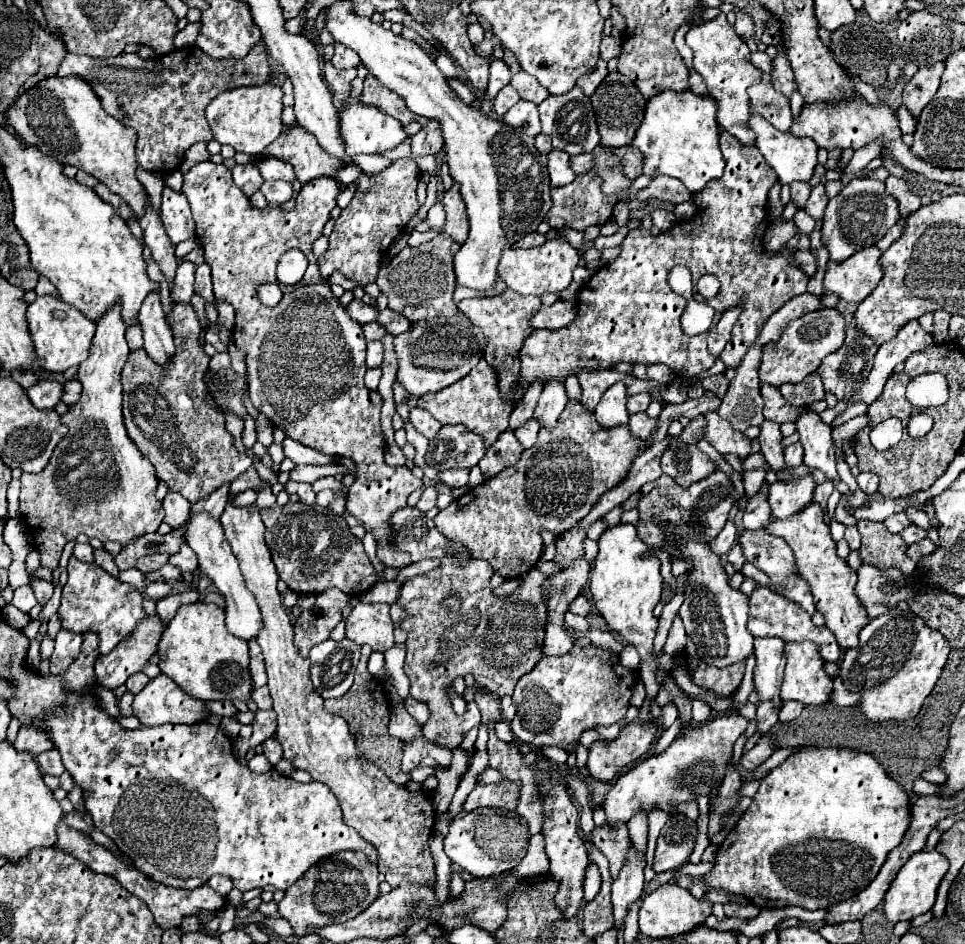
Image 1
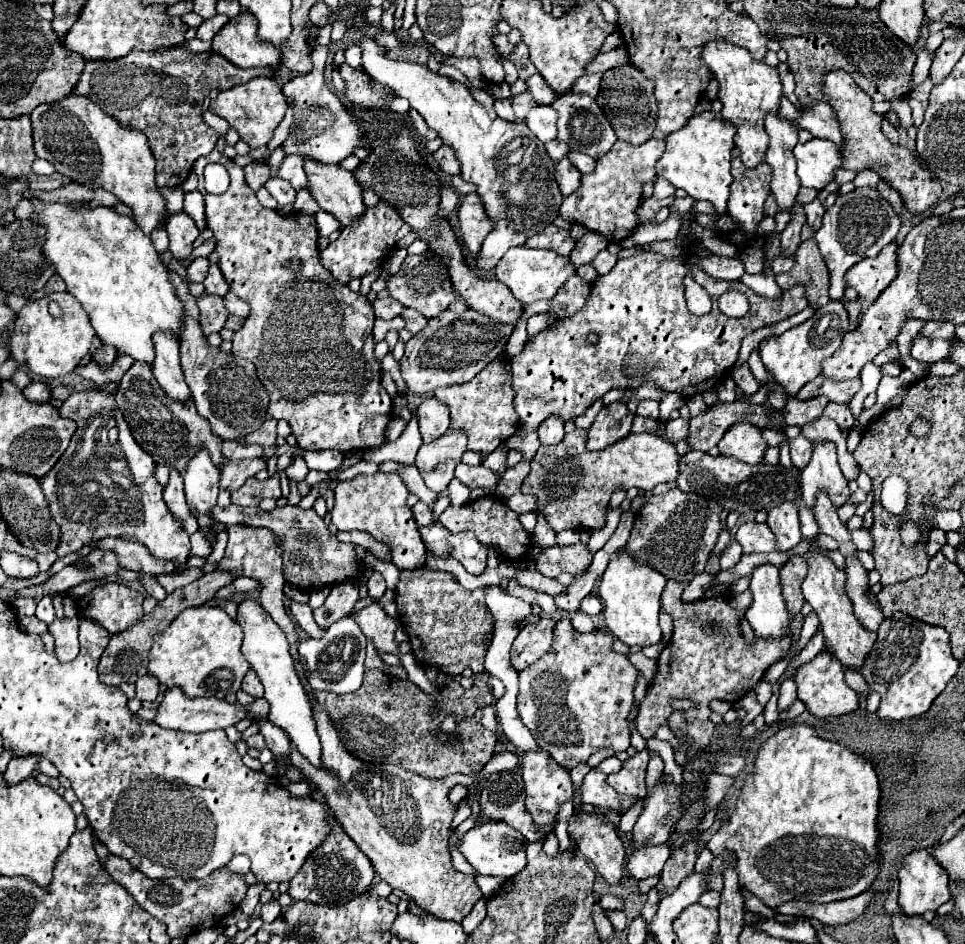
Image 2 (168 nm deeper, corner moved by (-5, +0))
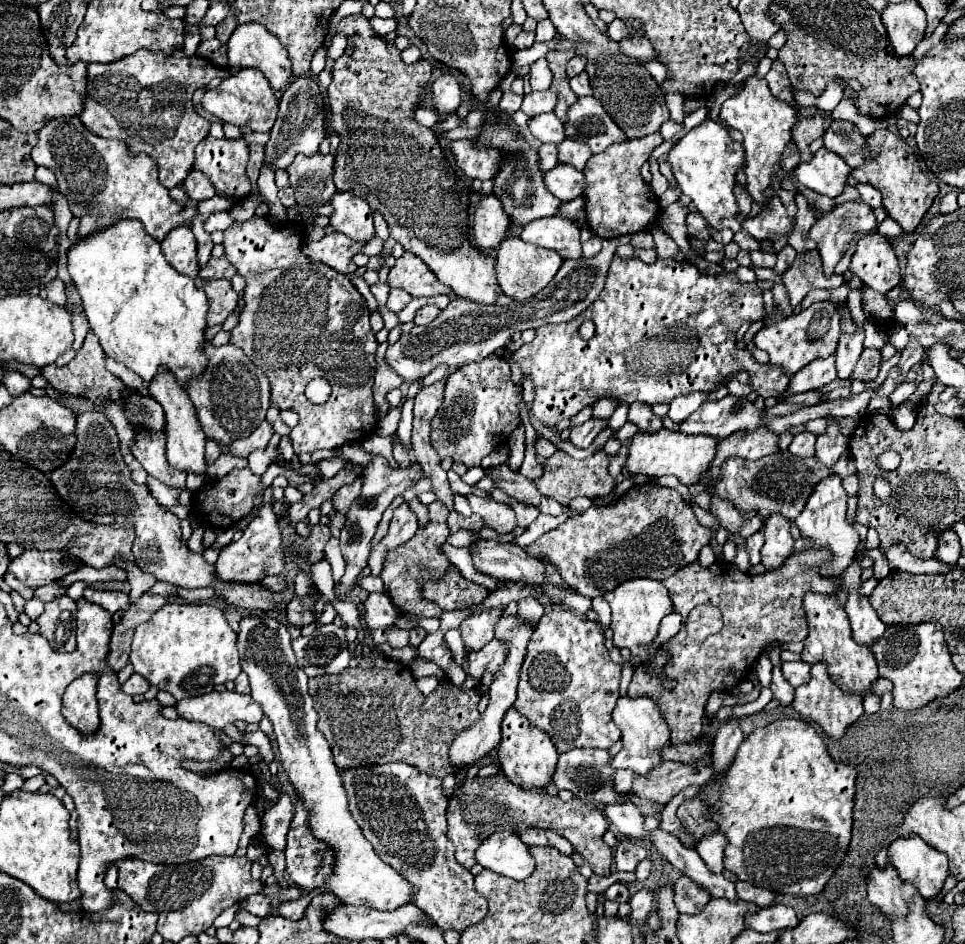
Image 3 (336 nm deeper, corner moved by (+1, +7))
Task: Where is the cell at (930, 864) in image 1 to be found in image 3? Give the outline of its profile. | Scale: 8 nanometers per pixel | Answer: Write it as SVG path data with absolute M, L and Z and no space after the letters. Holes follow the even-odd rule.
M917 835L891 843L889 861L895 865L903 881L915 885L923 899L935 897L949 877L947 855L923 843Z

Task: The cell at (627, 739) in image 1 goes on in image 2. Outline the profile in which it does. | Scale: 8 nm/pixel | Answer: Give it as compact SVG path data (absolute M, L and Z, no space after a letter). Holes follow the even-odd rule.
M648 750L639 751L623 762L617 774L607 776L607 784L619 794L629 794L633 798L646 796L646 770L649 762Z

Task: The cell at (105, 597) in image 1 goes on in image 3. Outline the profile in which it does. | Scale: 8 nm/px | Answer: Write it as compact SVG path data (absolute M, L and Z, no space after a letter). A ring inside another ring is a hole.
M87 587L83 597L91 603L105 607L109 613L117 613L117 611L123 611L129 607L129 597L119 591L95 591L95 589Z

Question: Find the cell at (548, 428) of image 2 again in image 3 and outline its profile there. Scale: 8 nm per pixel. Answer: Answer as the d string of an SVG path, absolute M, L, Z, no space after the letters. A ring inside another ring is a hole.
M538 436L537 439L536 452L541 457L547 459L547 457L551 457L551 455L557 451L557 449L555 449L555 445L553 445L553 443L549 443L549 441L544 437Z

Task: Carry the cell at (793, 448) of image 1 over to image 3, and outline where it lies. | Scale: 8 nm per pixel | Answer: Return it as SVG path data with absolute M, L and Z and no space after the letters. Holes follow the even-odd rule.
M797 433L793 443L789 445L789 451L793 455L799 455L799 457L813 457L815 455L815 441L817 441L817 435L813 433Z

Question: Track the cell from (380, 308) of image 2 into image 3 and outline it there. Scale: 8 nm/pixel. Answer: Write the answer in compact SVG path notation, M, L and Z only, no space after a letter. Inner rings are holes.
M391 289L389 293L389 299L387 299L387 307L393 311L393 313L399 313L401 309L407 307L407 303L411 301L413 297L401 289Z

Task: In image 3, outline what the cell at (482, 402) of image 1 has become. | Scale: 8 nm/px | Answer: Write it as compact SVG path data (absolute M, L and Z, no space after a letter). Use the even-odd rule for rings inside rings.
M489 355L477 363L453 371L447 377L445 399L431 421L431 445L441 459L463 461L467 467L477 467L485 455L501 447L507 437L521 425L519 415L519 385L511 381L511 371L505 359Z

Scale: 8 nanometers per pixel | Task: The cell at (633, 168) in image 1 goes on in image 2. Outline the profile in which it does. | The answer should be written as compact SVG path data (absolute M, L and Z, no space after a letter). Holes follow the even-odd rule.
M655 138L639 146L617 140L615 146L597 160L595 172L581 176L579 190L563 198L559 216L571 224L581 224L591 232L603 234L609 242L621 242L637 226L635 210L641 204L641 186L655 178L655 162L663 154L663 150L665 142Z

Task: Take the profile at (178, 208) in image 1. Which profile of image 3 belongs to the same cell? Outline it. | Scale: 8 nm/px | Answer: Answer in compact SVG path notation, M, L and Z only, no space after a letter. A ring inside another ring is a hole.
M187 227L173 229L161 243L161 251L173 269L177 269L179 273L191 279L197 279L197 273L199 273L197 245L195 245L195 237L191 229Z

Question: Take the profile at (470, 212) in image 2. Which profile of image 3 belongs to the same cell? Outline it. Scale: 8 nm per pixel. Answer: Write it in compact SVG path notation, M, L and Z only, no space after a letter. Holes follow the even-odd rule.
M487 195L479 201L475 209L473 233L479 249L495 249L507 235L511 235L509 217L495 195Z

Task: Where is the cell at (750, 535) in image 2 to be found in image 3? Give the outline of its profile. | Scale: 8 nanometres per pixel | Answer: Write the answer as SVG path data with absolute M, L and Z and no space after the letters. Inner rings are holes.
M711 497L711 505L709 505L709 513L713 517L717 517L719 525L725 527L731 533L739 533L741 525L743 525L743 517L739 515L739 511L727 501L727 499L719 499L719 497Z

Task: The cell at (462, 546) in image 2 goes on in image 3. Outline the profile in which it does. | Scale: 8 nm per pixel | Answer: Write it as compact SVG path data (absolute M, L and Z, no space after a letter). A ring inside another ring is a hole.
M485 541L471 545L471 557L475 567L491 577L499 579L513 579L513 581L527 581L527 583L543 583L545 573L541 563L527 555L523 547L513 543L499 543L499 541Z

